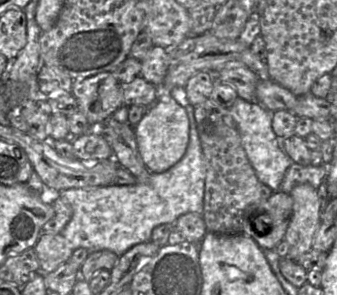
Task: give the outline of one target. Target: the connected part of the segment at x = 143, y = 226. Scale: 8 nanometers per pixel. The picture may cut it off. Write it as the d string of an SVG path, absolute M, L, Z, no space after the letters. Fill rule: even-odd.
M182 96L181 99L189 119L189 141L184 156L174 166L162 173L152 173L149 182L145 184L71 188L56 193L72 207L72 218L61 231L61 234L70 243L73 250L85 248L89 253L109 250L120 257L131 247L151 241L152 231L159 225L171 226L178 217L186 213L203 216L206 170L202 147L194 117L194 106Z

